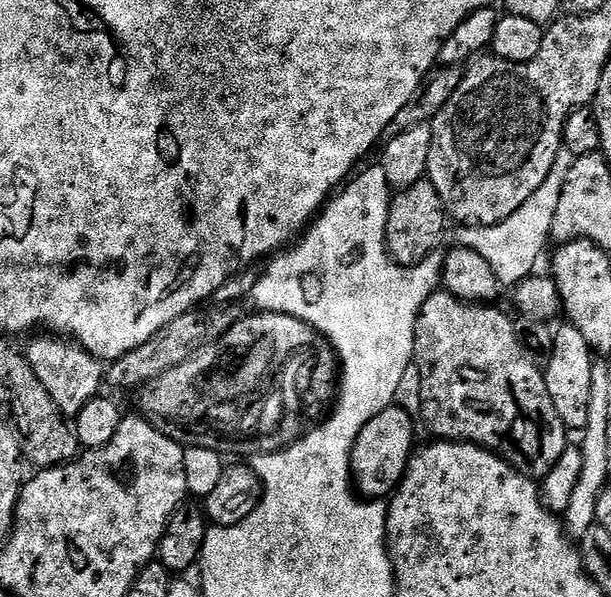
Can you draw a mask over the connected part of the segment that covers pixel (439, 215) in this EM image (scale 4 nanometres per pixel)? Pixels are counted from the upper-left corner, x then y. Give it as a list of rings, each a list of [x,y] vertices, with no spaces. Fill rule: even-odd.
[[[427,179],[415,183],[407,189],[400,190],[389,202],[389,218],[387,219],[387,231],[385,232],[385,246],[389,249],[389,256],[399,265],[406,267],[417,265],[428,257],[434,256],[441,245],[441,236],[445,233],[445,221],[447,214],[443,199],[439,199],[439,191]]]

